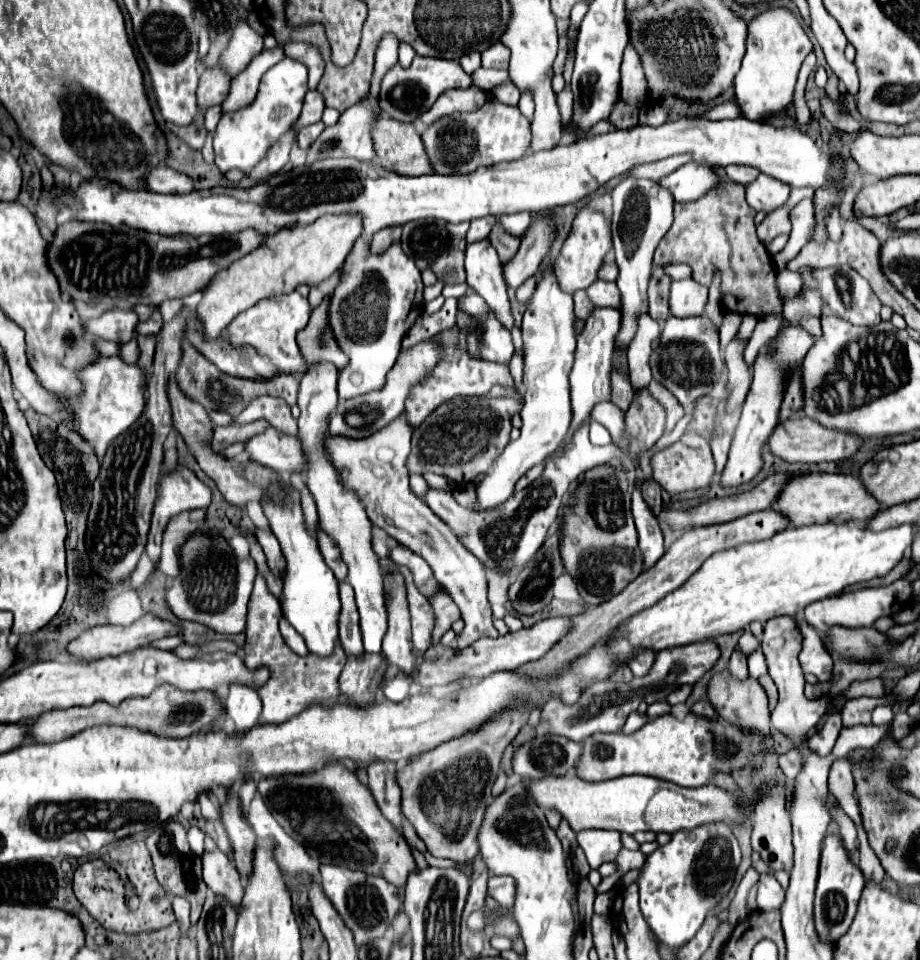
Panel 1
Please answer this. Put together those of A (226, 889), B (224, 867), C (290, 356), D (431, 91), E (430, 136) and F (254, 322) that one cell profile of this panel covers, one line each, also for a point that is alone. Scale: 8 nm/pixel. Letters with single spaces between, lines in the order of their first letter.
A B
C F
D
E

